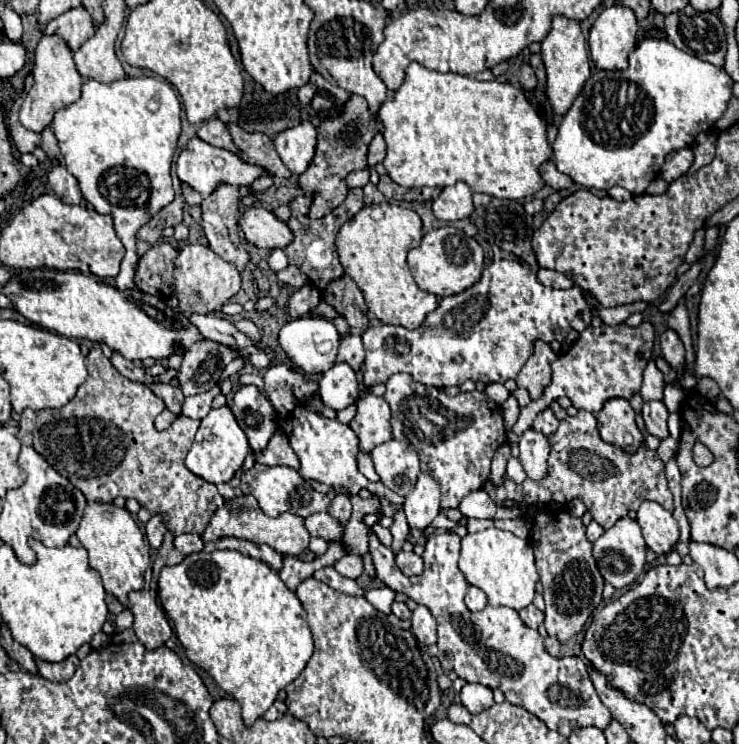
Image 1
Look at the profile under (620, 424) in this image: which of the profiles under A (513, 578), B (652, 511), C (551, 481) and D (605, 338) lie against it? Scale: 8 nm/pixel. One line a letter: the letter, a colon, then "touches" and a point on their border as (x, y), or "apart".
A: apart
B: apart
C: touches (614, 444)
D: touches (609, 400)

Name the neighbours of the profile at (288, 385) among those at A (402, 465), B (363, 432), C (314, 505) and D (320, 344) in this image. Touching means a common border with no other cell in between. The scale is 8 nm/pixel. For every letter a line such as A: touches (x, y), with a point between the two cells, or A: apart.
A: touches (390, 488)
B: touches (356, 436)
C: touches (300, 475)
D: touches (298, 369)

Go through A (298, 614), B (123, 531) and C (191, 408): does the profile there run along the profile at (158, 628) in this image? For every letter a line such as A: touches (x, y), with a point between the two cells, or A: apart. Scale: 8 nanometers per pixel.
A: touches (165, 614)
B: touches (131, 592)
C: apart

